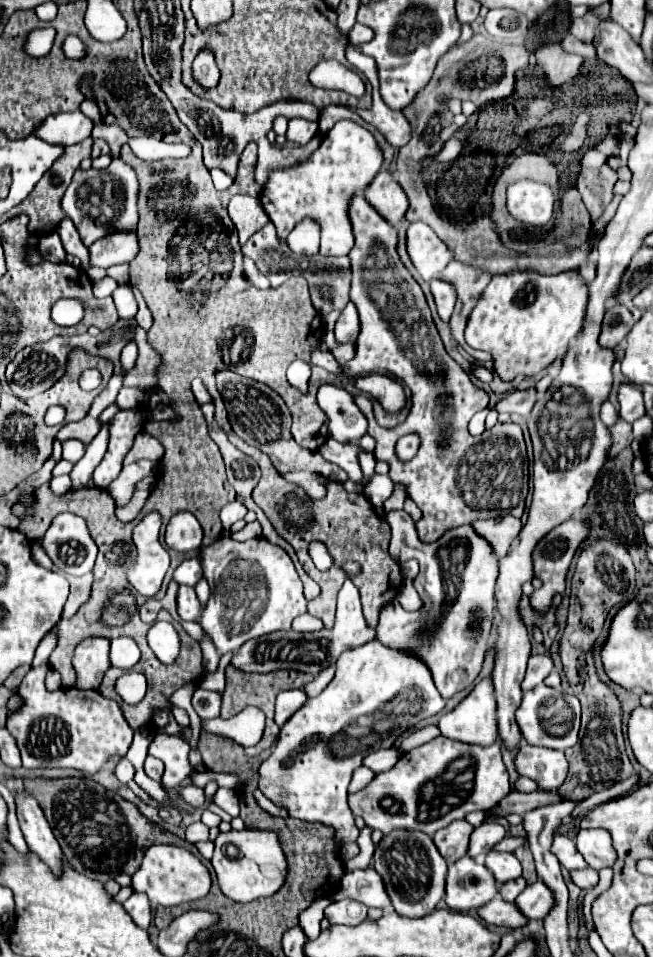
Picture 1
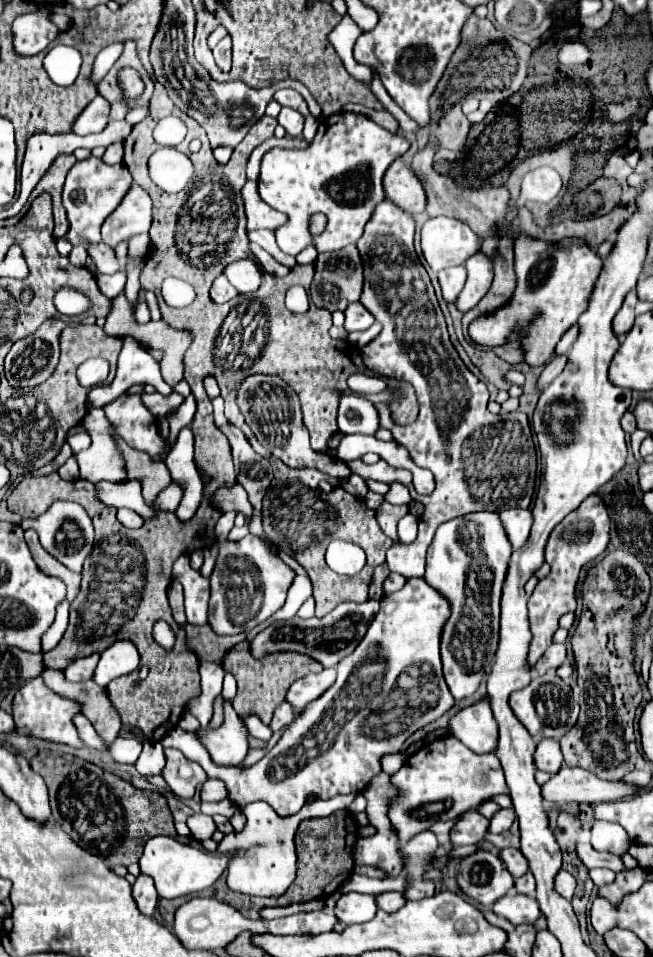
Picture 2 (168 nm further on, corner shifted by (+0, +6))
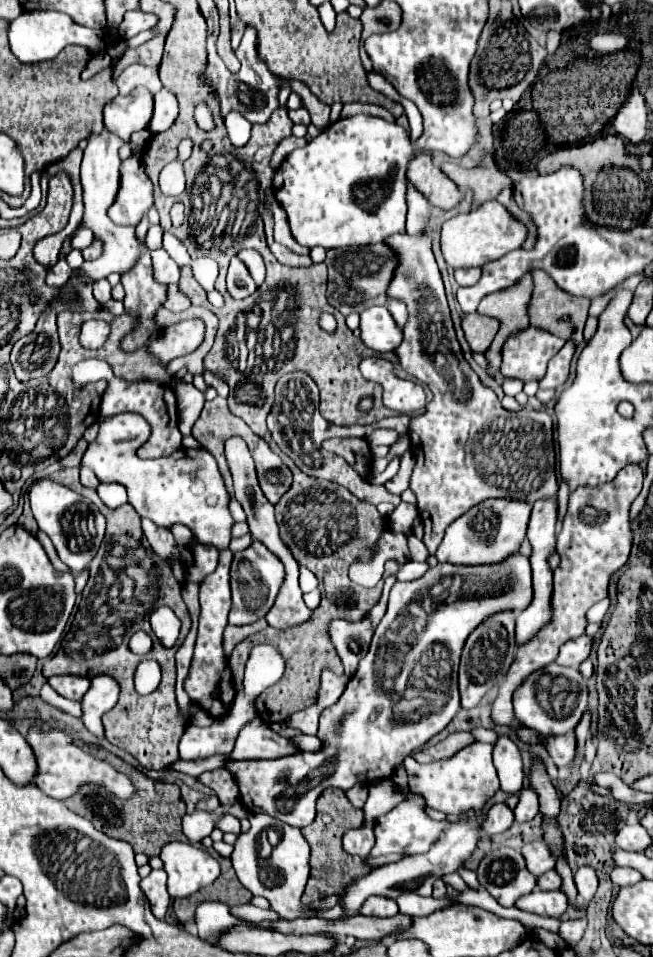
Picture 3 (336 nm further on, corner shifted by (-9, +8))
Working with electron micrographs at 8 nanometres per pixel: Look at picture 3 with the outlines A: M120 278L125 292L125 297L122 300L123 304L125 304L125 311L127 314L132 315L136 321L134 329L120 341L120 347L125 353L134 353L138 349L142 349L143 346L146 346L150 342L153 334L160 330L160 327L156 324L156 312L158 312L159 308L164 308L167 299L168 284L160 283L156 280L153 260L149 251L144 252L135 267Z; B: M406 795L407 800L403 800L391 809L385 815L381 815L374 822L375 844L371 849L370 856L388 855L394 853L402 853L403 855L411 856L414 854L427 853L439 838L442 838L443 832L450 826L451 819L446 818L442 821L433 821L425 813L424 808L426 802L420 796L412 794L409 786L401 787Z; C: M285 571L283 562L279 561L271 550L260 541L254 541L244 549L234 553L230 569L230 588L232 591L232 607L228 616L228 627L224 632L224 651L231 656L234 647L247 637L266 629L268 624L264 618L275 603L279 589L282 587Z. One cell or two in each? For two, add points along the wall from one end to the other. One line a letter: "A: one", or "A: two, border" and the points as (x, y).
A: one
B: one
C: two, border (263, 618), (257, 618), (247, 624), (228, 625)

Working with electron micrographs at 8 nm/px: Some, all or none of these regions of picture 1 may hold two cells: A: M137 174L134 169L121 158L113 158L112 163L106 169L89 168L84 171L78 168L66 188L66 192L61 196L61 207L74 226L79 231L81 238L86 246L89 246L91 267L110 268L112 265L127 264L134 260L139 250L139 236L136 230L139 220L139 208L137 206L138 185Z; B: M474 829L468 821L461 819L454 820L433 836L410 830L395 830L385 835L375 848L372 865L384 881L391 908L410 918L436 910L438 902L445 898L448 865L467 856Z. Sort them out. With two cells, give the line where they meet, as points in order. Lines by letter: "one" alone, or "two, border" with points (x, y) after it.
A: two, border (135, 229), (111, 230), (97, 238), (89, 246)
B: two, border (433, 836), (432, 840), (435, 847), (448, 864)

